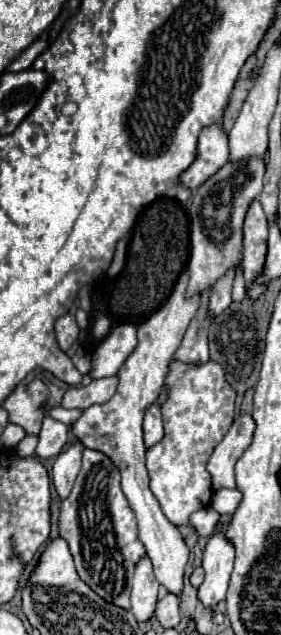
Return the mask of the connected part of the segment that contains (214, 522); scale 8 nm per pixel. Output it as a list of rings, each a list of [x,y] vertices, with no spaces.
[[[204,507],[190,517],[190,525],[198,531],[200,537],[210,537],[220,521],[220,513],[216,513],[212,507]]]

